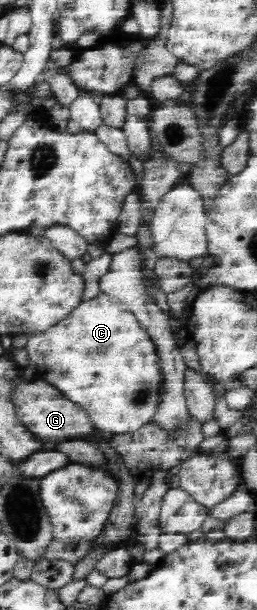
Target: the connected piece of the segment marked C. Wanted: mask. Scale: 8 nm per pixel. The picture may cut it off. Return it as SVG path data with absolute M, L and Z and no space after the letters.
M100 292L90 300L81 301L66 315L66 319L59 320L42 333L27 336L25 349L29 361L36 364L37 377L57 387L66 399L86 411L96 430L124 435L151 421L158 403L161 380L154 345L136 316L109 295Z

